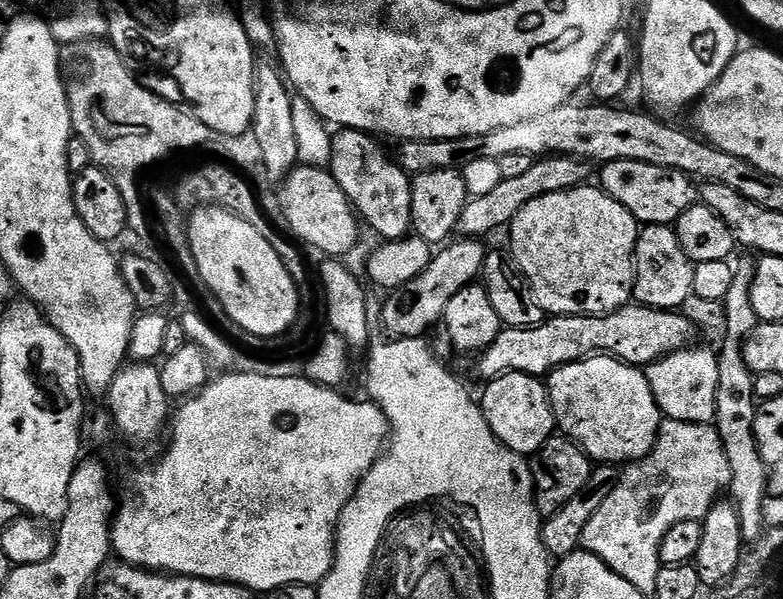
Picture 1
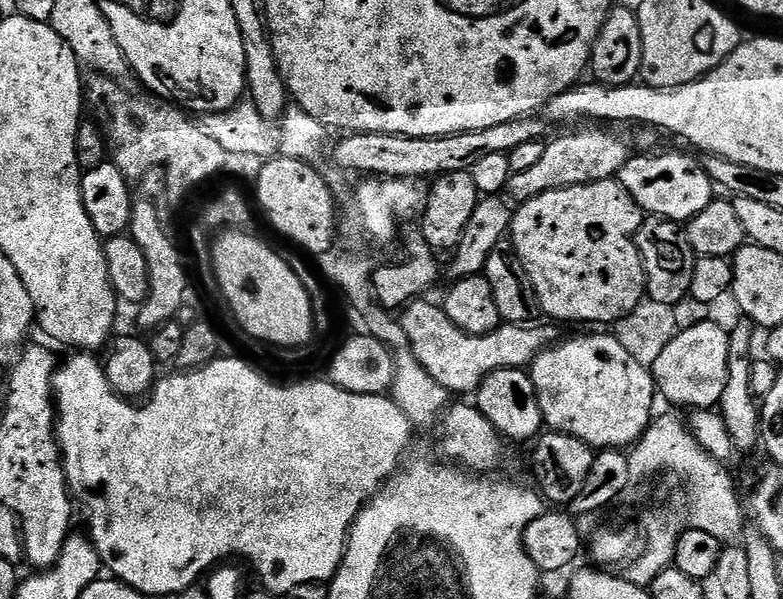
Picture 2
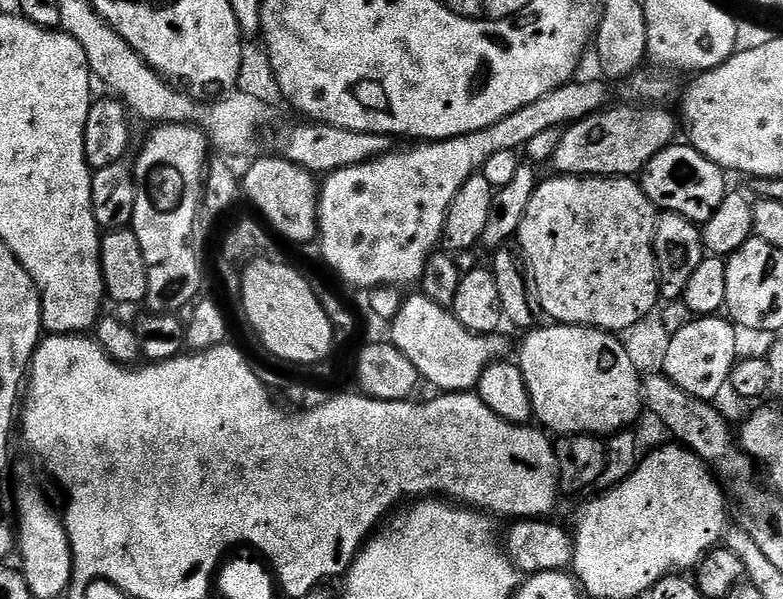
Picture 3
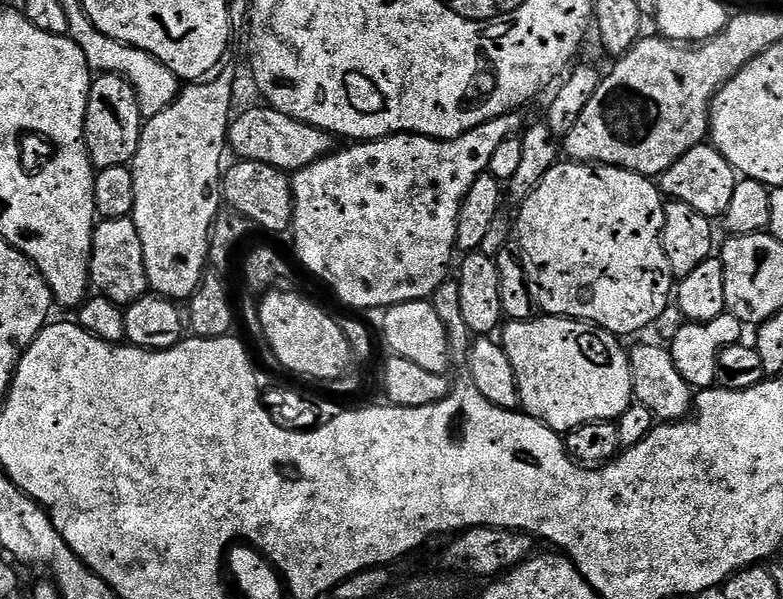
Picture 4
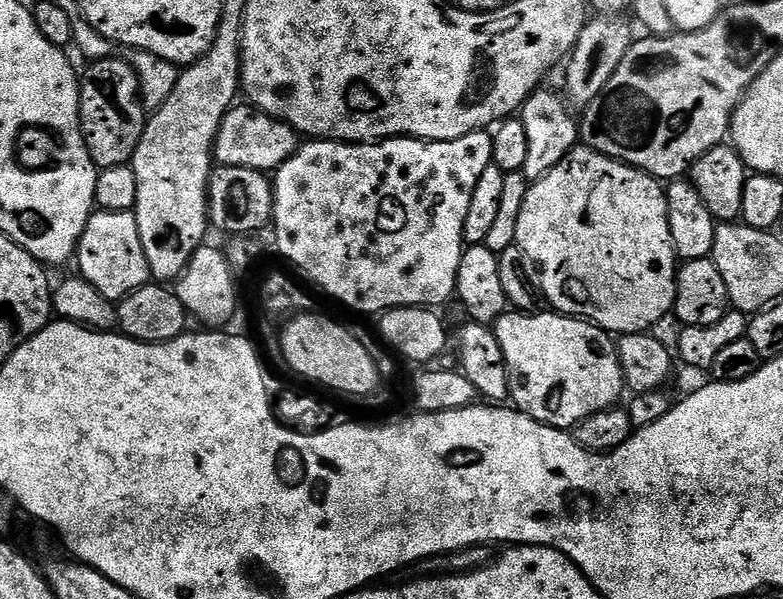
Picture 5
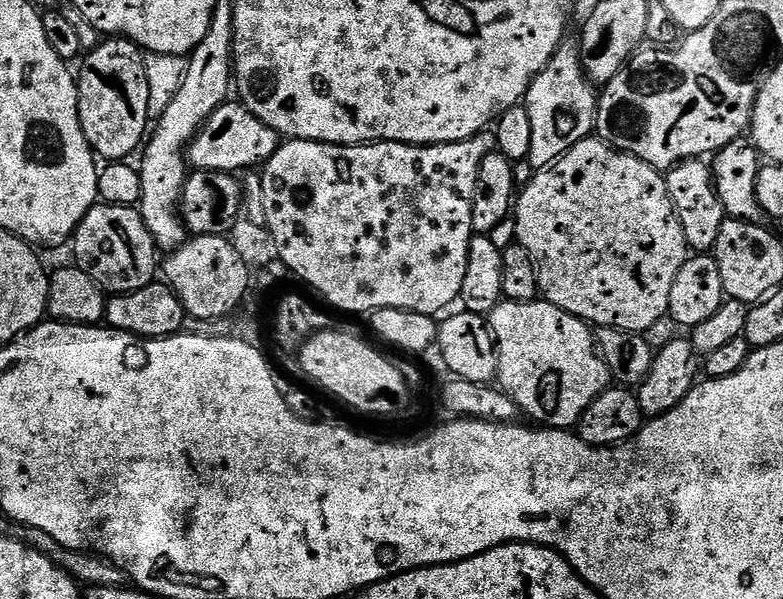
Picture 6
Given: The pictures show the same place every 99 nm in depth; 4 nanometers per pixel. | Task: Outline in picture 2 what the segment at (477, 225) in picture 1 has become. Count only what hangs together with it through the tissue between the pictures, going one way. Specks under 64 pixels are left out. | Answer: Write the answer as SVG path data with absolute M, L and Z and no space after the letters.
M584 126L581 132L572 132L569 136L560 136L557 140L548 140L544 146L541 160L530 170L513 172L508 179L507 195L517 205L538 198L547 192L562 190L570 186L593 184L619 177L622 166L628 161L630 149L620 136L612 132L603 132L600 126Z

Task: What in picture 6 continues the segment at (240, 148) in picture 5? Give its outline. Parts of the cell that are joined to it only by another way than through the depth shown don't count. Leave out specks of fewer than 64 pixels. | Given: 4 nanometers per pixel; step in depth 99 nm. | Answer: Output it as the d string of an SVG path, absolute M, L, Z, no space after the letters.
M225 102L206 120L196 137L190 141L186 159L193 169L201 172L230 172L240 174L243 168L259 169L282 143L280 133L262 122L243 103Z

